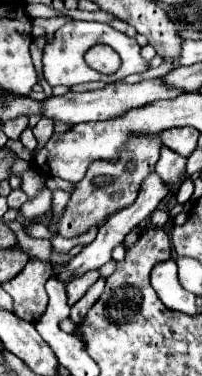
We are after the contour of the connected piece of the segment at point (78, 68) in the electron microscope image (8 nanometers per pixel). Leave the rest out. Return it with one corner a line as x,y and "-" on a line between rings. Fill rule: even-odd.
71,21
67,23
65,27
61,27
55,35
53,35
53,41
47,43
45,51
43,51
43,73
45,73
45,81
49,87
57,87
57,85
65,85
65,87
73,87
73,85
79,85
79,83
89,83
89,81
103,81
103,83
117,83
121,79
125,79
127,75
133,75
133,73
143,73
147,69
145,61
141,59
139,55
141,47
137,45
135,39
129,39
127,35
123,35
121,31
105,25
105,23
95,23
95,21
-
93,45
109,45
111,49
115,49
123,61
121,69
115,73
115,75
101,75
93,69
89,69
85,65
85,51
91,49

